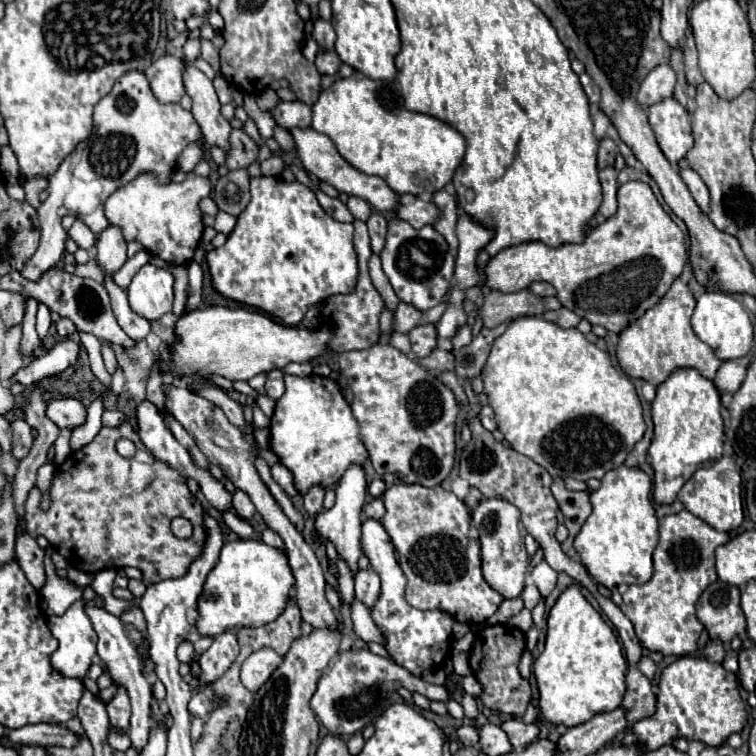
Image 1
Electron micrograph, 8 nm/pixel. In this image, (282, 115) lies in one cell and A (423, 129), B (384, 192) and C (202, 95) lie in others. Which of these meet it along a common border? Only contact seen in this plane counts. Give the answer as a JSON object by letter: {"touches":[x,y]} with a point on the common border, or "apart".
{"A":{"touches":[310,116]},"B":{"touches":[299,127]},"C":"apart"}

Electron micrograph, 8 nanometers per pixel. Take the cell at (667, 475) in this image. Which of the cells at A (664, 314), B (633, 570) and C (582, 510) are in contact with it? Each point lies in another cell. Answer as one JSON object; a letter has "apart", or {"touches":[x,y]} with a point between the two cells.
{"A":{"touches":[686,367]},"B":{"touches":[650,492]},"C":"apart"}

